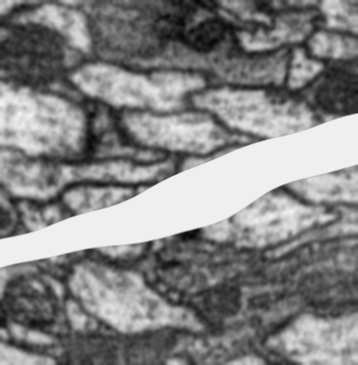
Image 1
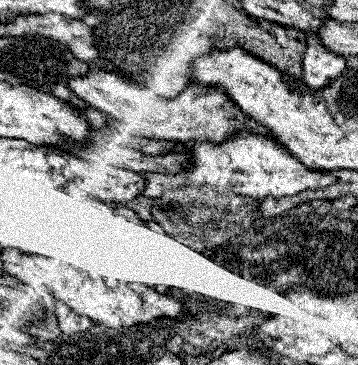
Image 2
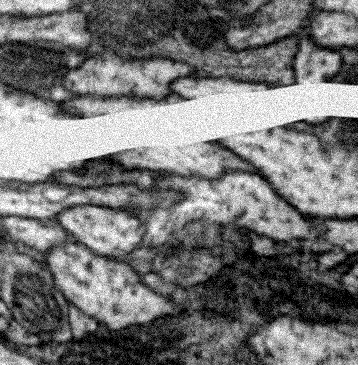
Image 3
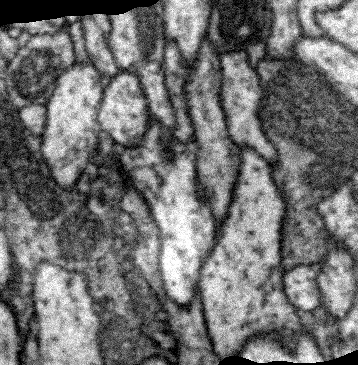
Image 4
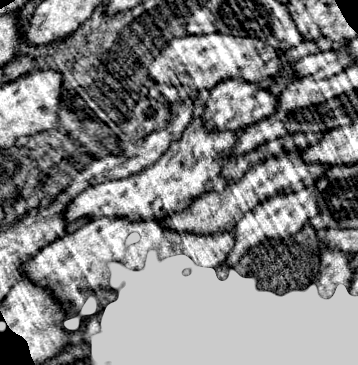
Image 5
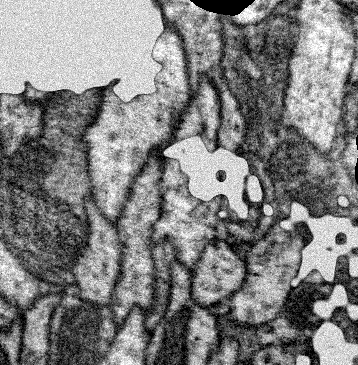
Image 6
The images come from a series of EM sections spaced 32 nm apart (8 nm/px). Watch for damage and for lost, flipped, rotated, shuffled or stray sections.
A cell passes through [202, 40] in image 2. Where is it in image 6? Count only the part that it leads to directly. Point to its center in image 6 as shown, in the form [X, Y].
[98, 268]

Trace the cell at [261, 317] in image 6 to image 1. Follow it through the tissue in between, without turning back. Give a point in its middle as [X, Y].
[119, 295]

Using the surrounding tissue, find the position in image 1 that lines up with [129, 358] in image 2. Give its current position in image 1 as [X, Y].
[136, 363]

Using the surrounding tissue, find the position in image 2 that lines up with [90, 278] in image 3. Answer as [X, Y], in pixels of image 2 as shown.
[83, 282]

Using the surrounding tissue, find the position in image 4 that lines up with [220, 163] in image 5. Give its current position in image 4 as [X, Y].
[172, 136]

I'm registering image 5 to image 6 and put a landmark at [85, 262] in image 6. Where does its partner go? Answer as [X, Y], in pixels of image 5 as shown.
[285, 227]

